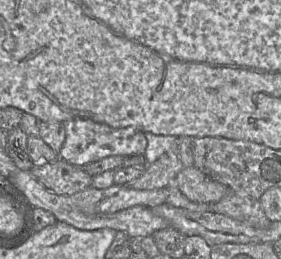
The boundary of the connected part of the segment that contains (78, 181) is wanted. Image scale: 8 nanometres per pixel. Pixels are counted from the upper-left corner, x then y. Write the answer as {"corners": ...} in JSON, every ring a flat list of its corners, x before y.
{"corners":[[60,158,54,162,35,163,30,173,46,189,61,196,72,196,87,189,93,178,83,168]]}

